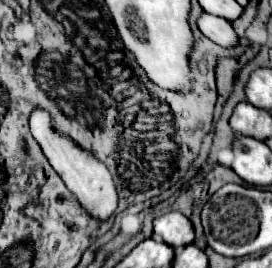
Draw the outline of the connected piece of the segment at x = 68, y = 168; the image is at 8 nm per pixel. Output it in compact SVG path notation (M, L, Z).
M34 108L32 110L30 132L36 138L36 142L40 144L40 148L44 152L44 156L48 158L50 166L60 174L60 178L64 180L68 190L78 198L82 208L94 220L106 222L114 214L114 210L118 208L120 196L116 192L114 178L112 178L110 170L104 166L104 162L98 162L98 158L94 154L88 154L88 150L76 146L76 142L72 142L72 138L66 138L66 134L60 134L60 130L56 130L52 126L52 116L48 116L48 112L44 108Z

